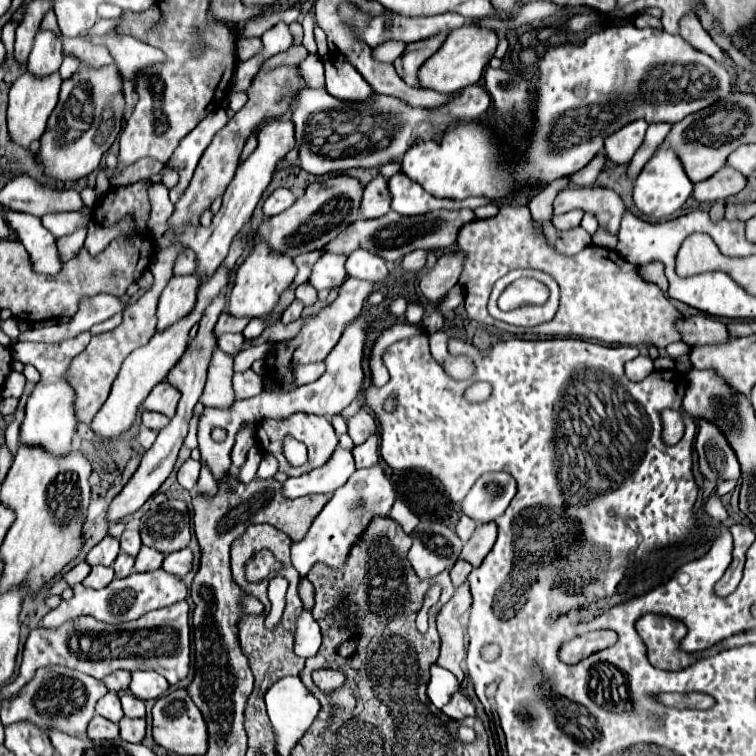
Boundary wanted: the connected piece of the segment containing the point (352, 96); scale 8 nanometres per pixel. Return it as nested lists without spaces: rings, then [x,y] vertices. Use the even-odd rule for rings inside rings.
[[[335,59],[325,61],[325,77],[327,77],[327,91],[329,95],[341,101],[371,101],[375,95],[369,89],[369,83],[353,69],[349,63],[339,63]]]

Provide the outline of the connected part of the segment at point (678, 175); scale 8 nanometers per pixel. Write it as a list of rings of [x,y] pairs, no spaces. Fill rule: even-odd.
[[[673,149],[655,151],[655,155],[645,163],[645,167],[641,169],[639,177],[633,183],[635,205],[639,207],[639,211],[643,215],[647,215],[653,221],[663,221],[663,219],[671,217],[687,201],[691,191],[693,191],[693,183],[689,181],[687,173]]]

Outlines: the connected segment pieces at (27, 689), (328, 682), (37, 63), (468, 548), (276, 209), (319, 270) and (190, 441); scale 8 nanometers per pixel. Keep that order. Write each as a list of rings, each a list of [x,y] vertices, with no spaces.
[[[49,665],[45,669],[39,669],[39,673],[33,675],[33,681],[23,685],[17,695],[13,695],[11,699],[7,699],[3,703],[1,719],[3,719],[3,723],[31,721],[41,729],[55,727],[69,735],[85,737],[85,729],[95,715],[95,703],[105,693],[107,693],[107,689],[105,689],[103,681],[99,681],[87,673],[79,673],[75,669],[63,667],[63,665]]]
[[[320,669],[315,671],[312,674],[312,679],[323,693],[335,691],[335,689],[339,689],[339,687],[345,683],[345,675],[332,669]]]
[[[39,31],[27,61],[27,71],[35,73],[35,77],[47,77],[59,71],[61,61],[63,61],[61,39],[51,31]]]
[[[483,523],[477,525],[473,537],[467,541],[467,545],[461,551],[461,559],[471,563],[473,567],[479,567],[485,555],[491,551],[493,543],[497,539],[497,525],[495,523]]]
[[[281,187],[281,189],[275,189],[275,191],[267,197],[267,201],[265,201],[265,205],[263,205],[263,211],[265,211],[267,217],[271,217],[271,215],[277,215],[277,213],[285,211],[285,209],[291,207],[295,201],[297,201],[295,193],[293,193],[291,189]]]
[[[327,253],[323,255],[311,269],[311,277],[309,283],[315,289],[335,289],[339,287],[345,279],[347,279],[347,271],[345,271],[345,255],[333,255]]]
[[[193,414],[193,417],[191,418],[191,421],[189,423],[188,434],[184,440],[184,445],[190,450],[193,450],[194,448],[198,447],[198,442],[197,442],[198,421],[199,417]]]

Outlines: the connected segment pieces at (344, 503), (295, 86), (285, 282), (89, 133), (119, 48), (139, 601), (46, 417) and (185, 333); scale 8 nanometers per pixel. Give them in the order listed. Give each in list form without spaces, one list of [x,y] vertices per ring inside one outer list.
[[[379,465],[371,469],[355,471],[349,477],[349,481],[333,493],[331,501],[315,517],[307,535],[291,545],[293,567],[299,571],[301,577],[305,577],[315,563],[325,563],[333,569],[341,569],[345,565],[345,557],[349,555],[349,549],[359,541],[363,531],[369,527],[369,521],[373,521],[373,517],[389,517],[393,501],[395,501],[395,491]]]
[[[281,65],[277,69],[263,69],[259,71],[253,81],[251,81],[251,87],[247,89],[247,103],[243,105],[241,111],[237,111],[233,115],[233,119],[213,137],[211,145],[205,149],[197,169],[195,169],[195,175],[187,187],[187,191],[183,193],[183,197],[179,199],[179,203],[175,205],[175,213],[173,217],[169,219],[169,231],[171,229],[177,229],[185,223],[199,223],[199,217],[201,213],[211,205],[211,201],[215,201],[219,195],[225,193],[229,181],[233,179],[233,173],[237,169],[237,163],[239,163],[239,155],[245,147],[245,141],[247,137],[265,121],[269,121],[269,117],[285,117],[289,115],[291,107],[293,107],[293,101],[297,99],[297,93],[305,87],[305,81],[301,77],[301,71],[299,67],[287,67],[287,65]]]
[[[257,245],[253,253],[245,259],[245,263],[235,271],[235,285],[229,295],[227,313],[231,317],[265,317],[273,311],[281,297],[281,289],[287,289],[297,273],[297,267],[293,265],[293,259],[287,255],[273,255],[267,245]]]
[[[81,65],[71,79],[63,81],[59,103],[47,121],[47,133],[41,137],[39,157],[45,175],[69,185],[93,173],[121,131],[123,109],[125,101],[117,69],[113,65],[101,69]]]
[[[107,33],[107,35],[103,35],[103,39],[105,39],[107,49],[115,57],[117,67],[129,81],[133,81],[137,71],[141,71],[143,67],[165,59],[165,55],[159,49],[155,49],[147,43],[141,43],[131,36]]]
[[[163,569],[147,571],[147,573],[131,573],[125,579],[113,579],[101,591],[87,589],[83,585],[75,585],[73,591],[75,591],[73,599],[69,599],[69,601],[63,599],[57,609],[49,611],[43,617],[41,627],[59,627],[69,617],[79,617],[79,615],[93,615],[95,619],[107,621],[107,623],[125,623],[125,621],[139,619],[147,611],[173,605],[173,603],[183,601],[187,597],[187,585],[183,583],[183,579],[173,577],[171,573],[165,573]]]
[[[81,333],[75,339],[67,339],[67,341],[53,343],[53,345],[47,345],[47,343],[17,343],[11,349],[13,359],[23,361],[23,363],[31,363],[41,373],[41,381],[37,383],[35,391],[29,395],[29,401],[27,401],[25,419],[23,419],[21,431],[19,431],[21,443],[37,445],[51,455],[69,455],[73,451],[71,441],[73,441],[75,427],[77,427],[77,417],[75,417],[75,409],[73,409],[75,393],[65,379],[65,369],[69,367],[71,359],[77,357],[87,347],[89,339],[91,339],[91,333]]]
[[[219,267],[215,271],[215,275],[209,281],[205,281],[205,285],[199,287],[199,291],[197,291],[197,305],[195,305],[195,309],[193,309],[191,315],[187,315],[185,319],[177,321],[175,325],[171,325],[163,333],[155,333],[153,339],[145,347],[135,349],[125,359],[125,363],[123,363],[123,367],[119,371],[119,377],[113,383],[113,389],[111,389],[109,399],[105,401],[105,405],[101,407],[101,411],[95,415],[95,419],[91,423],[91,429],[95,433],[99,433],[101,439],[113,439],[113,437],[117,437],[119,433],[123,433],[123,431],[127,431],[131,427],[131,423],[135,421],[137,409],[141,407],[141,403],[145,401],[145,397],[151,393],[151,389],[157,383],[161,383],[167,377],[167,373],[175,367],[175,363],[179,361],[179,357],[185,353],[185,347],[189,343],[189,331],[191,331],[191,327],[195,323],[199,323],[203,309],[213,301],[213,297],[217,297],[221,293],[221,289],[227,287],[227,283],[229,283],[229,271],[225,267]]]

